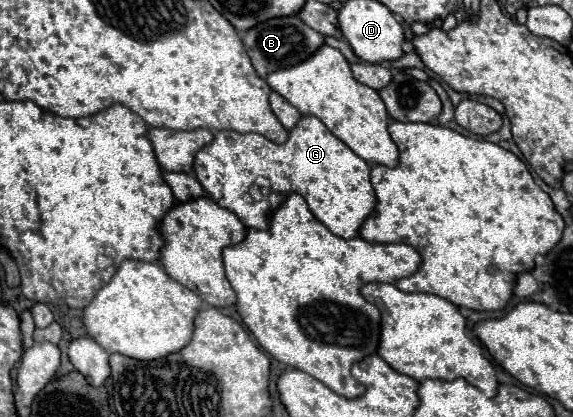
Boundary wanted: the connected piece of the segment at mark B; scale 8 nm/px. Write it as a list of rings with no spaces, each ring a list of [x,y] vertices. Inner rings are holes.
[[[280,16],[260,22],[254,28],[242,32],[242,44],[252,60],[256,74],[260,78],[266,78],[274,70],[288,68],[306,60],[310,54],[314,54],[314,50],[318,50],[318,46],[324,44],[324,36],[306,26],[298,16]]]

